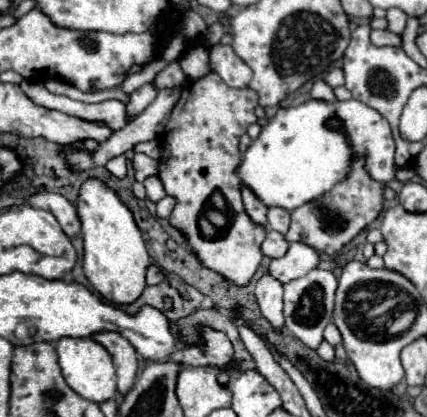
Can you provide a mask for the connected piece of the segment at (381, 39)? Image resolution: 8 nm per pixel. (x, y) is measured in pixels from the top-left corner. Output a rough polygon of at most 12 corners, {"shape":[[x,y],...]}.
{"shape":[[372,31],[376,47],[400,45],[400,37],[390,31]]}

